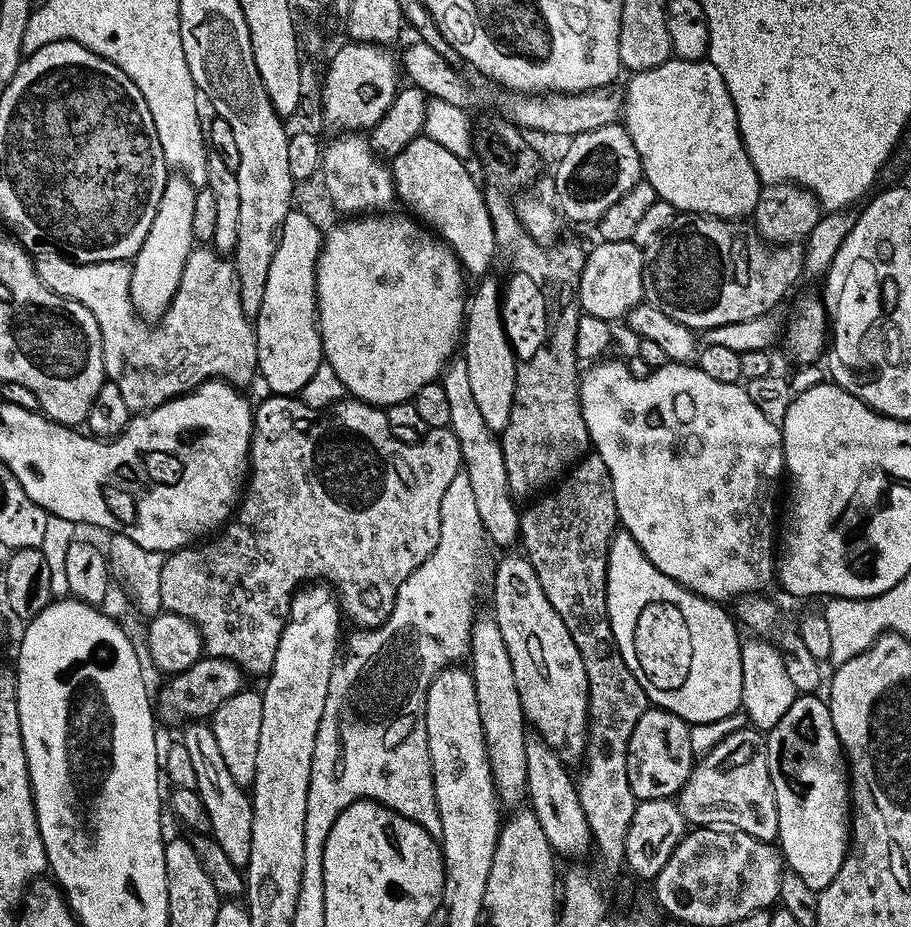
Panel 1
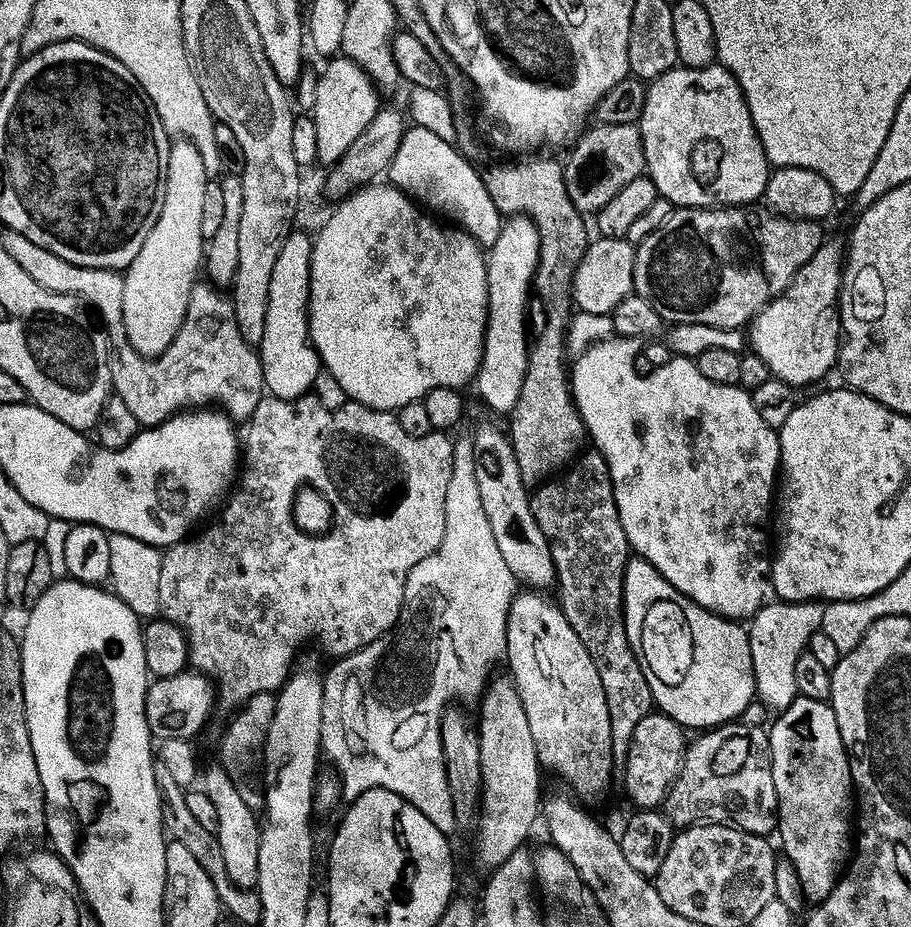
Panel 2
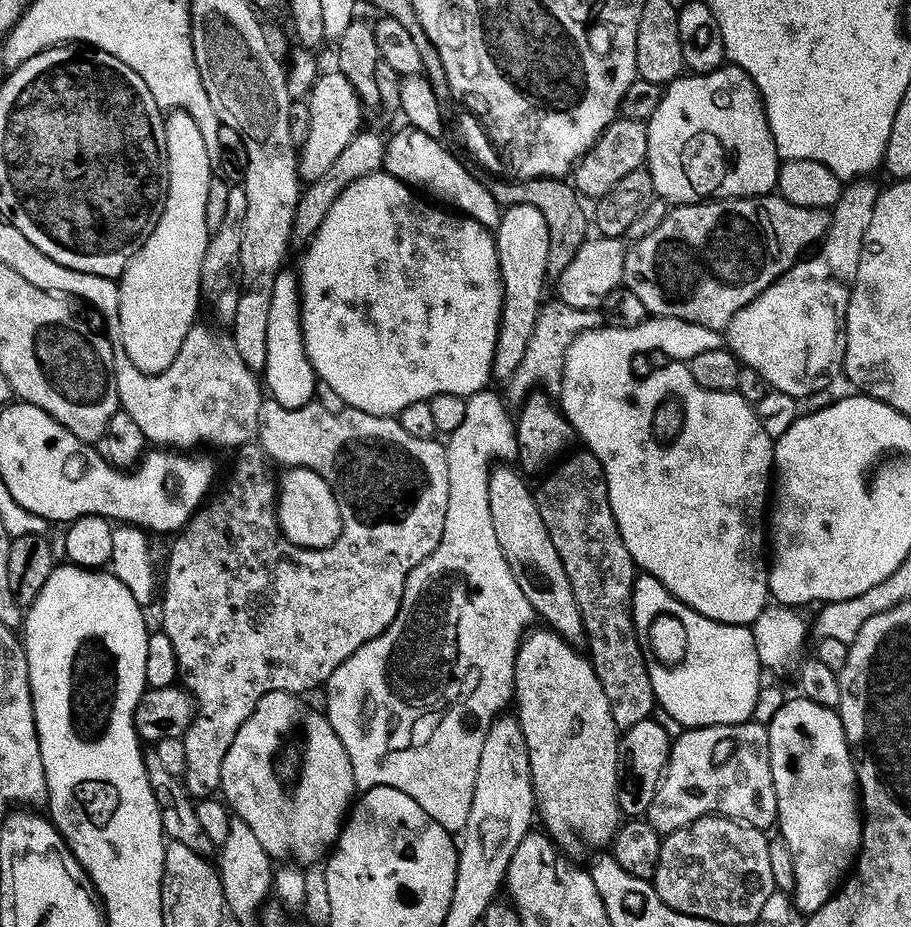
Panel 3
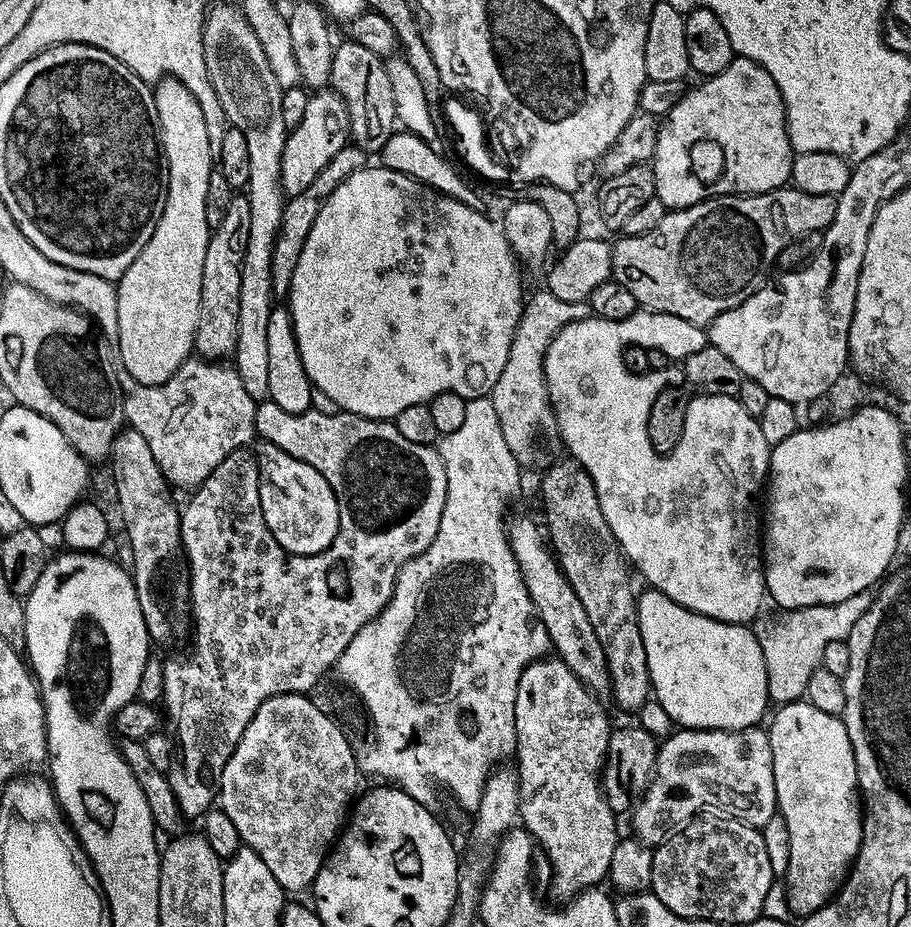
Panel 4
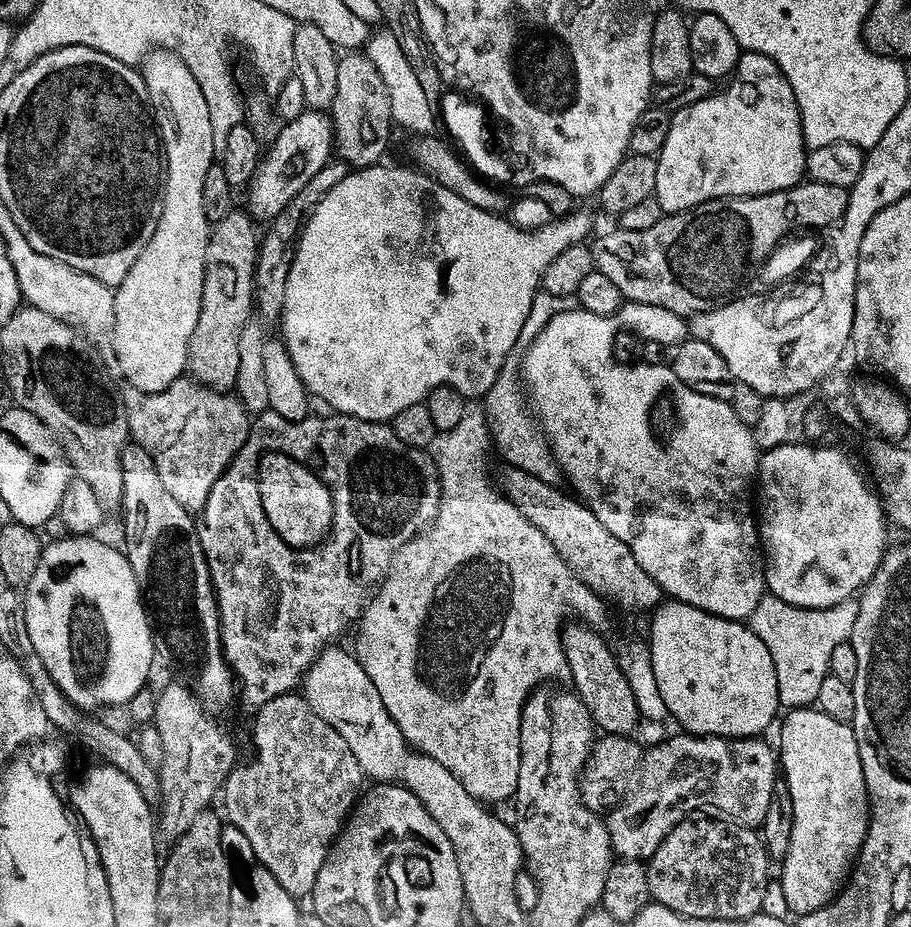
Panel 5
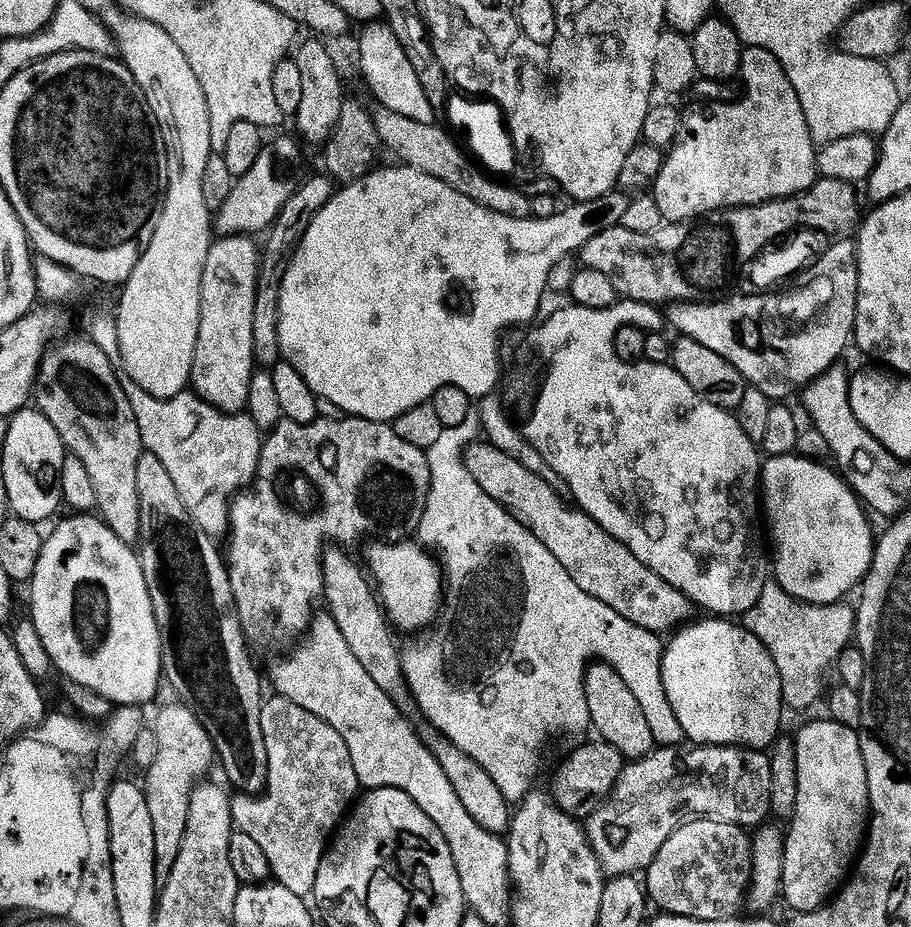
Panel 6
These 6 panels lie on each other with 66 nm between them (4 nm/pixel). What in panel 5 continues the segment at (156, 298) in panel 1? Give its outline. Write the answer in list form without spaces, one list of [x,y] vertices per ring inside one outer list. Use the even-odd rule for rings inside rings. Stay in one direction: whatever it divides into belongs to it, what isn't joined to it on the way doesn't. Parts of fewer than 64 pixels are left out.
[[[161,47],[147,56],[138,71],[146,82],[146,100],[160,133],[164,205],[150,242],[115,289],[112,333],[124,379],[143,392],[161,392],[185,375],[190,338],[198,326],[210,231],[203,209],[203,182],[214,163],[214,126],[210,126],[206,94],[186,62]]]

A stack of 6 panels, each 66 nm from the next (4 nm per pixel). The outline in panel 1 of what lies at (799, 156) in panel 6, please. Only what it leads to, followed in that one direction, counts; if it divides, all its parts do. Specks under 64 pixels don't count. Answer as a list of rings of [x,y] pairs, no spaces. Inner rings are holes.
[[[670,58],[653,68],[643,68],[629,75],[624,93],[622,123],[632,135],[638,150],[643,179],[654,186],[657,197],[665,200],[680,214],[717,216],[739,221],[755,213],[762,187],[754,166],[746,159],[746,146],[740,137],[738,114],[726,90],[722,74],[707,59],[678,60]]]

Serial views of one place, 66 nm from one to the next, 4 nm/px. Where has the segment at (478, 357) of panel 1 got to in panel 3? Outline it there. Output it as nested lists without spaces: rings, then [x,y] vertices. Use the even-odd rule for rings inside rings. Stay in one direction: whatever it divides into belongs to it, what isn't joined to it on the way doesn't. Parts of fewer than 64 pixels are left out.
[[[530,205],[505,207],[496,223],[494,235],[504,287],[504,305],[500,315],[500,333],[496,339],[492,375],[497,381],[500,379],[501,382],[507,382],[512,379],[518,362],[522,362],[522,354],[526,354],[526,342],[530,340],[536,316],[545,299],[544,280],[548,276],[547,250],[550,239],[546,219],[537,207]]]

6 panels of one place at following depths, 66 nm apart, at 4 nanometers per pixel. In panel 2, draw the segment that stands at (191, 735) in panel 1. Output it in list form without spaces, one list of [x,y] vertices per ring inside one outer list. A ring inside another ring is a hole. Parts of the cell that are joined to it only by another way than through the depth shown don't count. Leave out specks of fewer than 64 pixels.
[[[215,764],[202,774],[202,791],[214,805],[218,815],[215,834],[230,880],[242,889],[253,889],[257,882],[258,842],[260,841],[260,822],[255,811],[244,802],[225,768]],[[204,780],[204,784],[203,784]],[[256,816],[256,818],[255,818]]]

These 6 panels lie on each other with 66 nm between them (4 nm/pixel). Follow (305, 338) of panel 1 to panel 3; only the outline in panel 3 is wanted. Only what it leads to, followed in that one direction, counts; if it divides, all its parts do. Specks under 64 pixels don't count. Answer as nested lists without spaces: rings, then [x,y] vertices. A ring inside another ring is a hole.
[[[282,270],[274,278],[274,295],[270,298],[270,315],[266,326],[266,366],[262,384],[267,395],[287,408],[301,408],[313,403],[317,378],[306,354],[300,325],[300,278],[295,271]]]

